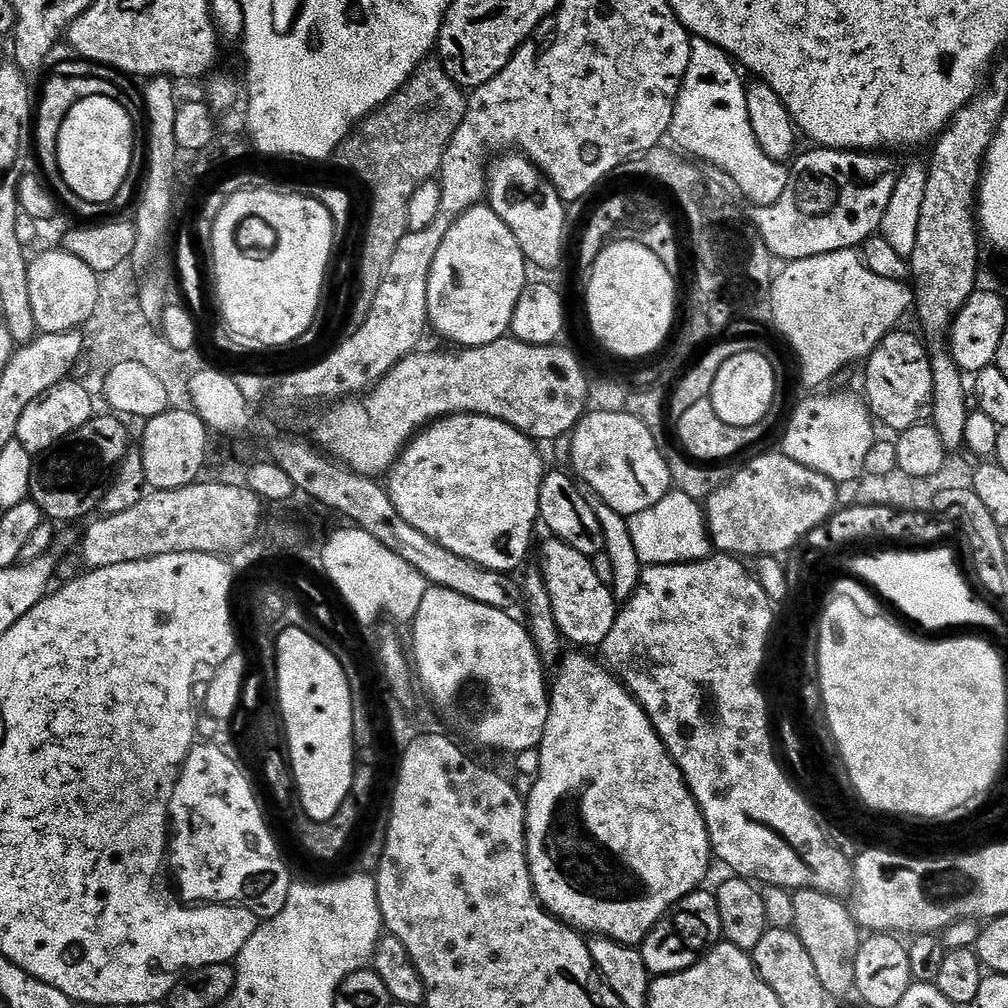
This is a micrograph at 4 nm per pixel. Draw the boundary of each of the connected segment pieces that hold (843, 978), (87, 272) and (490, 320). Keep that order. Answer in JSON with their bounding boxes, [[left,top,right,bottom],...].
[[794,891,862,997],[30,250,101,336],[428,203,530,349]]

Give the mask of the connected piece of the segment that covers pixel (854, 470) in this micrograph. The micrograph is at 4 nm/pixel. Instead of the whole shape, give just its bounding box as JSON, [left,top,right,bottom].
[780,392,876,483]

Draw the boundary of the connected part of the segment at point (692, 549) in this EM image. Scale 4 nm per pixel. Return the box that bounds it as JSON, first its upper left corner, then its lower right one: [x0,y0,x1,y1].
[628,490,710,565]

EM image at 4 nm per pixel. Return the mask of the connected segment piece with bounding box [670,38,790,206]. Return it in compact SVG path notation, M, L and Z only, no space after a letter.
M699 38L693 39L692 58L680 97L676 100L676 113L672 119L670 136L681 144L679 145L681 149L689 148L689 150L684 150L689 153L697 152L702 159L709 160L710 163L717 164L722 171L728 172L729 178L753 200L753 205L767 206L778 202L778 198L782 198L788 185L790 172L781 161L772 160L758 146L746 110L746 94L748 93L746 80L740 77L739 71L741 72L741 69L737 61L717 44Z

